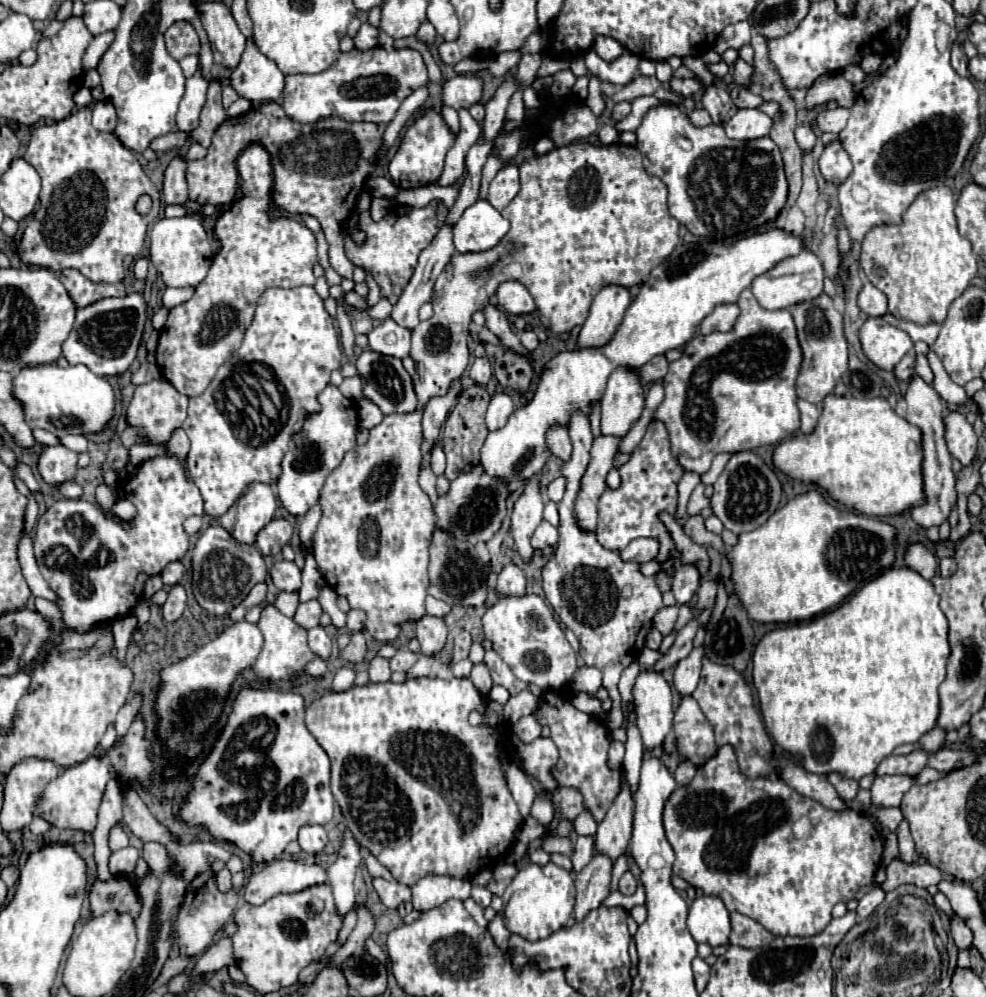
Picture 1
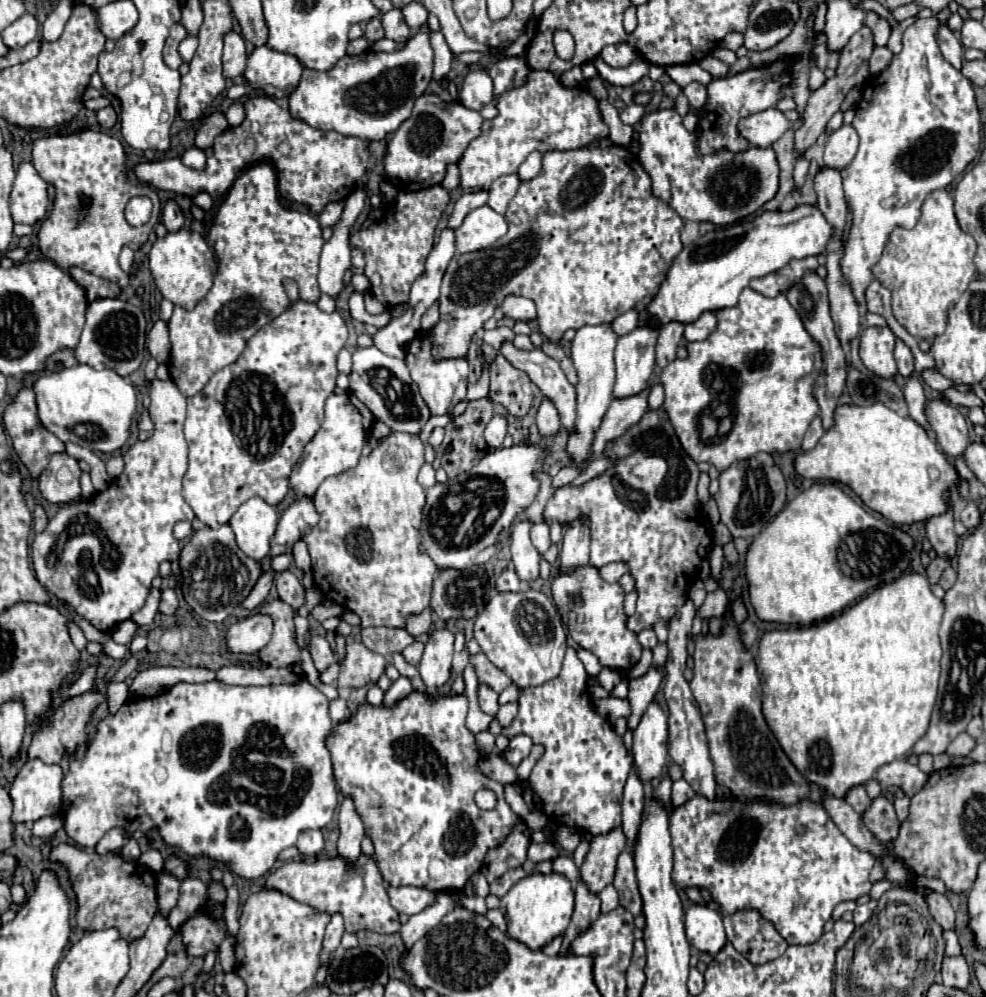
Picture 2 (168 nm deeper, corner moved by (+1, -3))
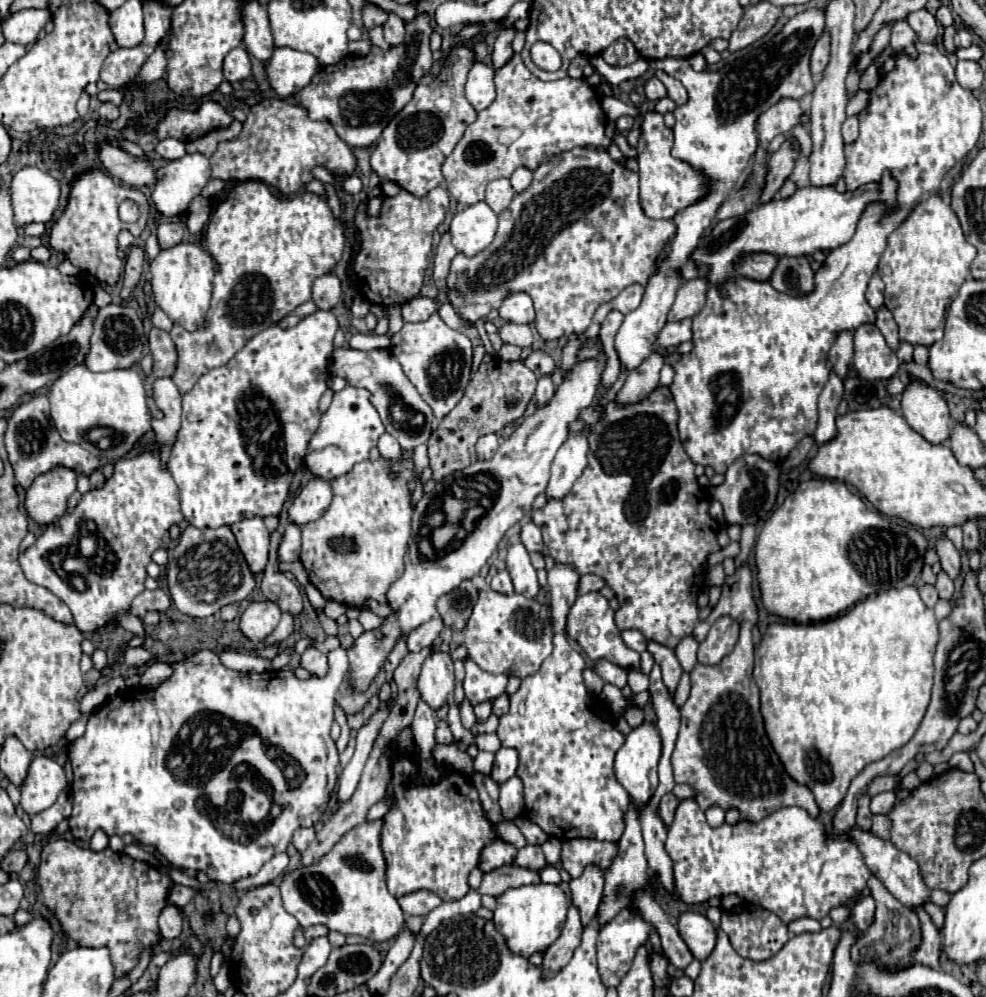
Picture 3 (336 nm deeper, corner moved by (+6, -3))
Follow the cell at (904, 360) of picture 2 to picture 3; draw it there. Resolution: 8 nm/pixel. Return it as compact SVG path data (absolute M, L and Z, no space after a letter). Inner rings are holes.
M883 305L881 309L877 309L877 319L875 319L875 325L879 327L879 331L883 333L885 341L889 343L889 347L895 351L899 347L899 335L897 335L897 323L891 315L891 311Z

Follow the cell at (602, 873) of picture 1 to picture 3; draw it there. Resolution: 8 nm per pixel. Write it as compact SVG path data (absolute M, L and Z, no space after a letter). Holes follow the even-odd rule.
M569 907L561 937L543 953L541 969L545 979L555 977L571 961L577 943L581 943L581 931L583 931L583 925L579 921L579 911L575 907Z

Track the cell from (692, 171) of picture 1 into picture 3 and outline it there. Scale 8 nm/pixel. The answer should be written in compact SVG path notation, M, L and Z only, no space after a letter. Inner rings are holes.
M645 113L641 123L641 139L637 143L637 161L639 161L639 179L641 179L641 207L643 213L651 219L673 219L673 215L687 205L695 203L707 189L707 179L695 171L685 161L679 161L671 155L673 133L663 123L663 115Z

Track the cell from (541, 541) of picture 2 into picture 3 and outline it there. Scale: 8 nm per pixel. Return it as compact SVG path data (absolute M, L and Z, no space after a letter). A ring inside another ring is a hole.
M529 521L527 525L523 525L523 529L521 529L521 543L525 545L525 549L527 549L529 553L533 553L533 551L543 551L541 531L539 531L539 527L537 527L533 521Z

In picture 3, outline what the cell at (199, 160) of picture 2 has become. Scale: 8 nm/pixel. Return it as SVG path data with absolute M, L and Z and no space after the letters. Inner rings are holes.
M201 153L185 155L157 169L157 181L151 189L155 209L165 217L183 215L189 203L203 191L211 179L209 159Z

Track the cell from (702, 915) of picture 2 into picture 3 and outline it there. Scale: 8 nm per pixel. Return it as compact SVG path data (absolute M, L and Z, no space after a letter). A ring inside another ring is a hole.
M687 911L679 917L677 929L679 929L681 939L687 943L689 951L693 953L693 957L697 961L705 961L711 955L711 951L715 947L717 931L705 915Z

